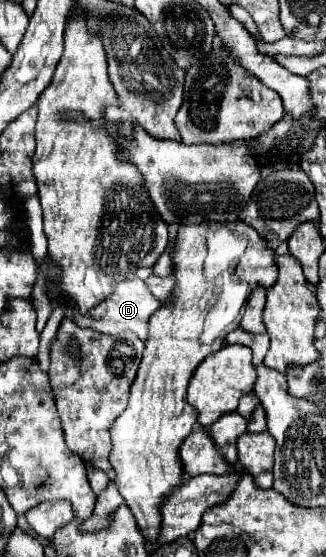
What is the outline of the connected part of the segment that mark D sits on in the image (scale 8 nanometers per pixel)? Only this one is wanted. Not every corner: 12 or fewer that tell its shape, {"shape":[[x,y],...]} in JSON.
{"shape":[[131,277],[95,309],[73,311],[79,327],[147,341],[161,307],[147,283]]}

